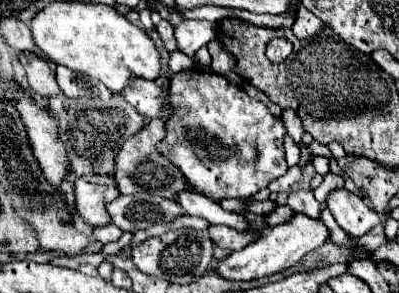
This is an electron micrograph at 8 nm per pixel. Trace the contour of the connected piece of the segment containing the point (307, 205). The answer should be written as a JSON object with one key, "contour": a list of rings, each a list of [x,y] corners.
{"contour":[[[296,190],[288,196],[288,206],[294,208],[296,212],[302,212],[310,218],[318,218],[320,216],[320,204],[316,202],[312,190]]]}

